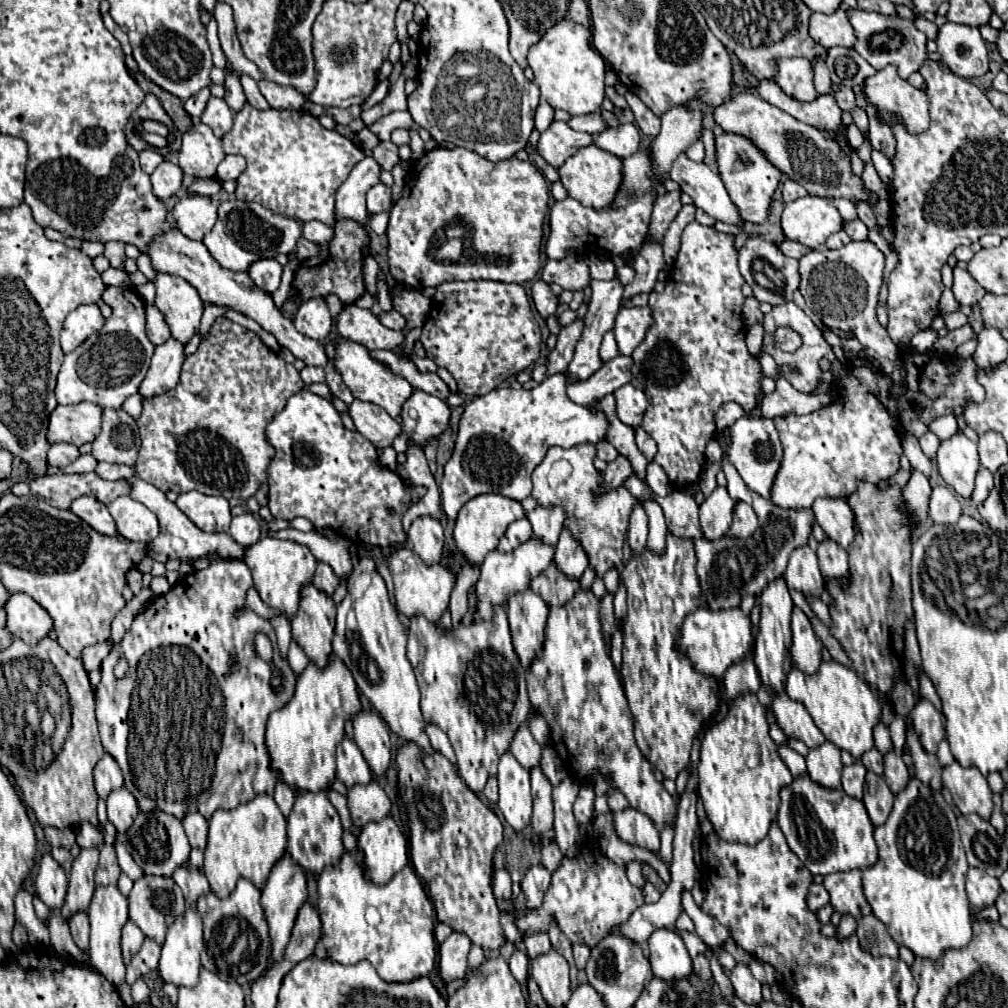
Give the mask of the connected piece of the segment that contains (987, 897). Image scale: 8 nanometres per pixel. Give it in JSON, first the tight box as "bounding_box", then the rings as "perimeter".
{"bounding_box":[967,868,1001,908],"perimeter":[[[969,868],[967,874],[967,898],[971,902],[973,908],[983,908],[989,906],[997,900],[1001,892],[999,880],[989,876],[987,872],[979,870],[979,868]]]}

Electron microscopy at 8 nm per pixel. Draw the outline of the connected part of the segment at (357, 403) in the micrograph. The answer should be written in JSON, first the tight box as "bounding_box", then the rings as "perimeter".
{"bounding_box":[349,398,401,448],"perimeter":[[[355,398],[349,404],[349,416],[353,418],[357,430],[371,440],[375,448],[393,444],[393,438],[401,432],[401,426],[393,418],[387,418],[387,414],[383,414],[383,410],[379,410],[379,406],[373,402]]]}

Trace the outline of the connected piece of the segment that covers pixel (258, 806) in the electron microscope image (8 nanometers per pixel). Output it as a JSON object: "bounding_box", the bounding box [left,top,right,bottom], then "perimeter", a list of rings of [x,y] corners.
{"bounding_box":[205,794,287,898],"perimeter":[[[257,794],[245,804],[239,804],[233,810],[215,810],[209,820],[209,842],[205,848],[205,876],[211,884],[211,890],[219,898],[227,898],[239,878],[251,880],[261,888],[275,866],[287,852],[287,820],[275,804],[273,796]]]}

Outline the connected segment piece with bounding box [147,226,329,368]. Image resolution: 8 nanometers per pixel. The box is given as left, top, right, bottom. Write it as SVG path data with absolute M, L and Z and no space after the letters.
M173 226L167 232L157 234L147 246L147 256L151 258L151 266L155 268L155 272L165 272L165 274L171 274L171 276L185 278L199 292L199 296L205 304L229 306L229 308L233 308L233 310L237 310L245 316L251 316L263 330L271 332L283 348L289 348L295 354L295 358L301 358L305 364L313 364L313 366L321 366L321 368L327 364L329 358L327 358L323 342L299 334L295 330L293 322L281 316L281 312L273 304L271 296L261 292L251 282L251 278L247 278L247 272L233 272L233 270L221 268L211 258L209 250L205 248L203 242L197 242L197 240L191 240L191 238L183 236L177 226Z

